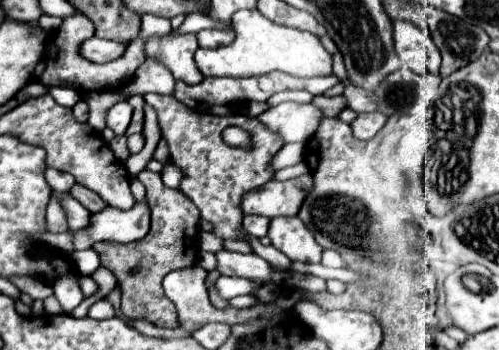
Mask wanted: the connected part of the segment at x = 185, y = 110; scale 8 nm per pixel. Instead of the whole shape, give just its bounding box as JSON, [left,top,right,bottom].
[145,93,283,239]

